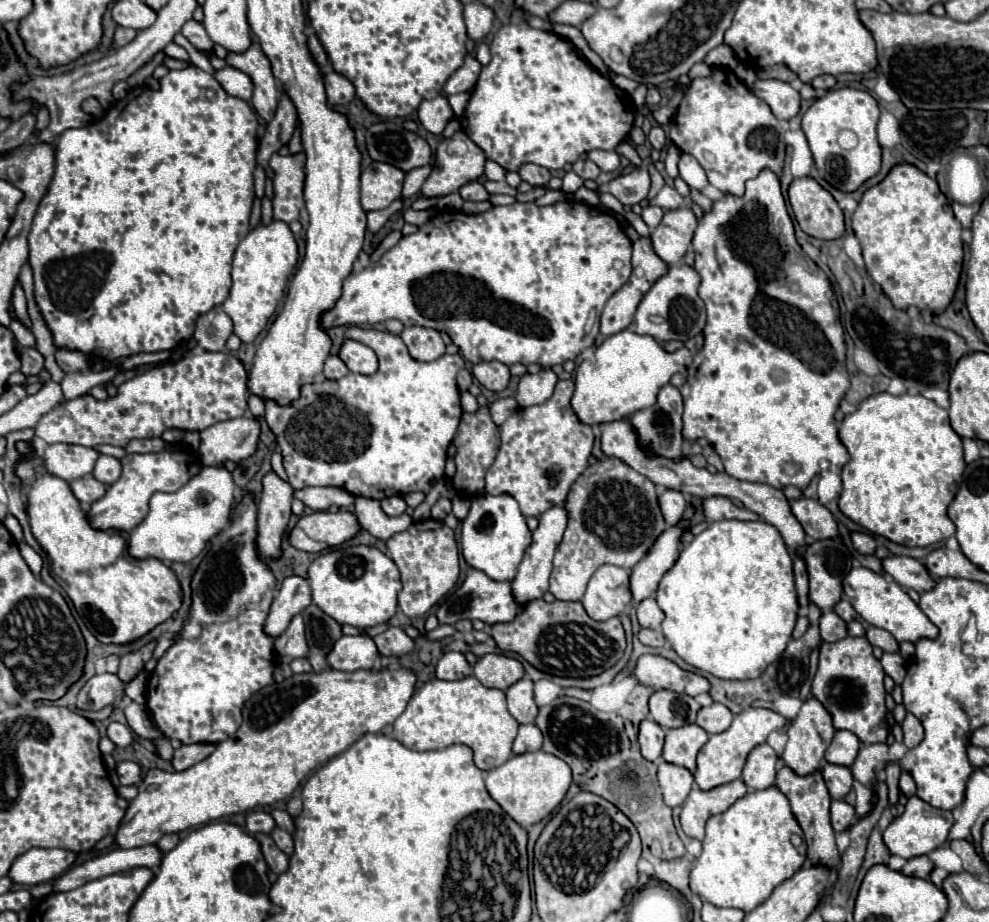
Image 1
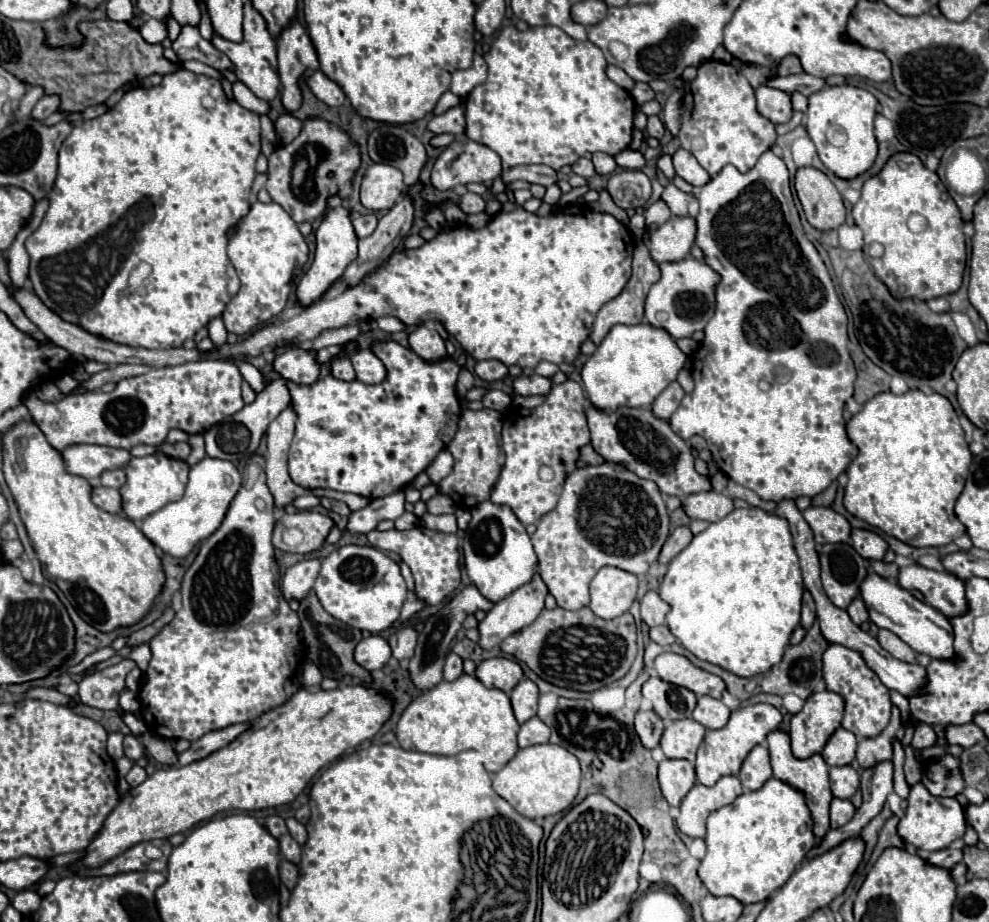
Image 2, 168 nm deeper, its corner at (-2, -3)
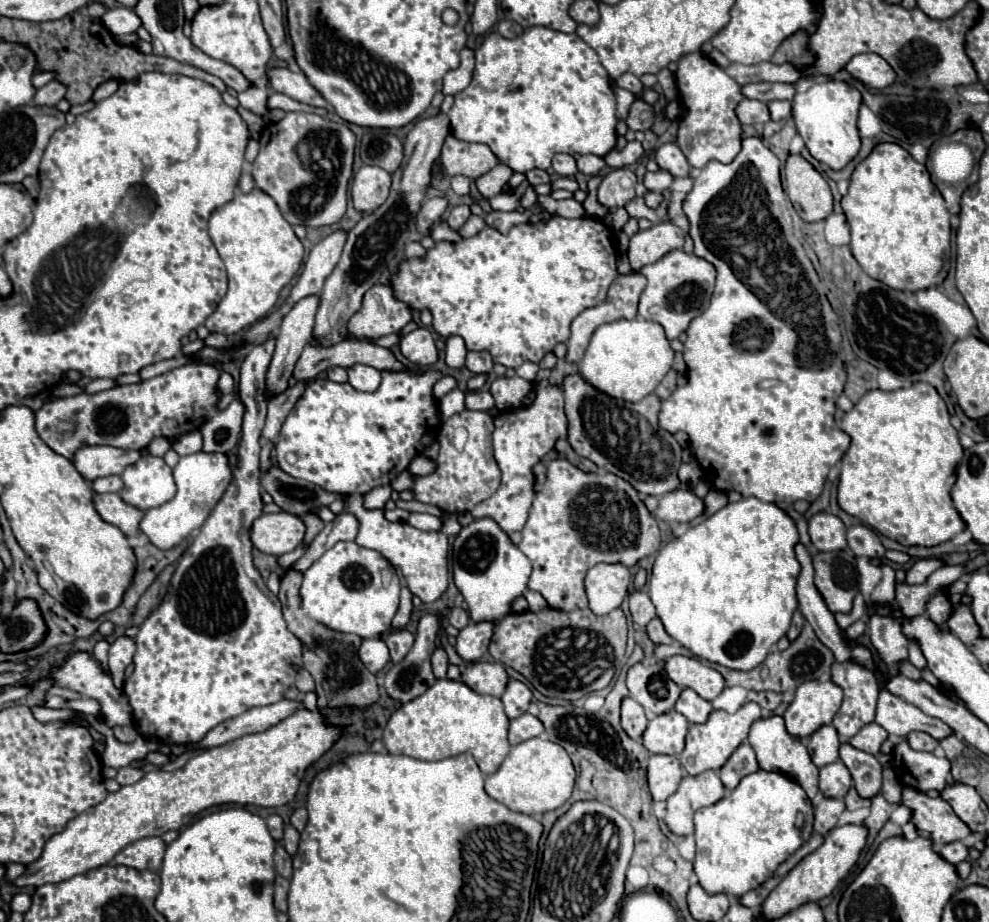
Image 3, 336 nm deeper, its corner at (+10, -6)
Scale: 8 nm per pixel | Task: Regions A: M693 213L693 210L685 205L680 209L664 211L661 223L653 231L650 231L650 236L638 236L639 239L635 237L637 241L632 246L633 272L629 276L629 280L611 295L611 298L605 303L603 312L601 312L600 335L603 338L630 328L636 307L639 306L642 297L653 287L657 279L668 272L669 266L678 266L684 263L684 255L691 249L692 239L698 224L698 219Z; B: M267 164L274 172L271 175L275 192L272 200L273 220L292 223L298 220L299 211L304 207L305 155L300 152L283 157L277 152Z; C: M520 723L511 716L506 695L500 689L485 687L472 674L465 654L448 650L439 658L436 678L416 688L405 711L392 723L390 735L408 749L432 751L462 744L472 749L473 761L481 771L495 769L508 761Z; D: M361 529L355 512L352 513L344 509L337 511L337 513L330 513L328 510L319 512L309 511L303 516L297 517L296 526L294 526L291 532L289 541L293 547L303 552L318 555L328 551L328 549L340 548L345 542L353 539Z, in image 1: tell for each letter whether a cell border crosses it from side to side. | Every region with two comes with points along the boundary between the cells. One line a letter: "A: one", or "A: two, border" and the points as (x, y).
A: two, border (650, 236), (654, 252), (668, 266)
B: one
C: two, border (471, 674), (455, 680), (435, 678)
D: one

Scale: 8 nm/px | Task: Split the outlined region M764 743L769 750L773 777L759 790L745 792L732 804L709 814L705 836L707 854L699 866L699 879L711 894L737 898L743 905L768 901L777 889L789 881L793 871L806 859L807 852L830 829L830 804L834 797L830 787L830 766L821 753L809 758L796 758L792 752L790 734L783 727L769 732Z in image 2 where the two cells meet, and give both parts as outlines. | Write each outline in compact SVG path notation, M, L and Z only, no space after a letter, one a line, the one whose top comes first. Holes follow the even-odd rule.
M783 727L769 732L764 743L769 750L773 777L787 782L789 786L797 788L805 795L807 806L814 820L814 834L817 840L826 836L827 831L830 829L830 804L834 798L830 787L830 766L823 760L821 753L813 754L809 758L796 758L792 752L790 734L785 732Z
M775 777L759 790L745 792L732 804L714 810L706 824L707 854L699 866L699 879L714 896L737 898L743 905L768 901L817 842L805 795Z

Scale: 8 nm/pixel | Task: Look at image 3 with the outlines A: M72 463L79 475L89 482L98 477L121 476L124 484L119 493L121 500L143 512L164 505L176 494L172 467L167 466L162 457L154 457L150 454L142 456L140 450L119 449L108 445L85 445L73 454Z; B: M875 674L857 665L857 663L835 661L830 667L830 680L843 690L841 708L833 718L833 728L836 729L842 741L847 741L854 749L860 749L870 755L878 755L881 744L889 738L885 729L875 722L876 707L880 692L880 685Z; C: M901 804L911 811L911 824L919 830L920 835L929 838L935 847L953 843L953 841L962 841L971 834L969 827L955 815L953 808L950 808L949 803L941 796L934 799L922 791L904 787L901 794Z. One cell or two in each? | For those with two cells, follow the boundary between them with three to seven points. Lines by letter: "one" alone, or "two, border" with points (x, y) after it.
A: two, border (141, 455), (130, 464), (120, 475)
B: two, border (873, 722), (865, 724), (847, 741)
C: one

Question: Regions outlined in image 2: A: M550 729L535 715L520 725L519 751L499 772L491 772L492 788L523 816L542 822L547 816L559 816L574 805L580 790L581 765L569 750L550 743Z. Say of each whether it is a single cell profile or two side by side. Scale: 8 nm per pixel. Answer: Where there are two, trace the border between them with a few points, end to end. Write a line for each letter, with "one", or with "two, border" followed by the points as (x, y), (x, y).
A: two, border (549, 742), (527, 745), (520, 749)

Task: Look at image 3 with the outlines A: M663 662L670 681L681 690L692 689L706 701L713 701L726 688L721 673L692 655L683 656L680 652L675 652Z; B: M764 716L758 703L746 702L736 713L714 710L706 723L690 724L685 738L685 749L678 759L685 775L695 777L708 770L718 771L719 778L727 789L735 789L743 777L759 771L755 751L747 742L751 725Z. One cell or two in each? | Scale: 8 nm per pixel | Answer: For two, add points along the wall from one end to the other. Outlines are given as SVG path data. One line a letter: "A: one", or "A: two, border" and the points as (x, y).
A: one
B: two, border (746, 740), (730, 755), (717, 770)

